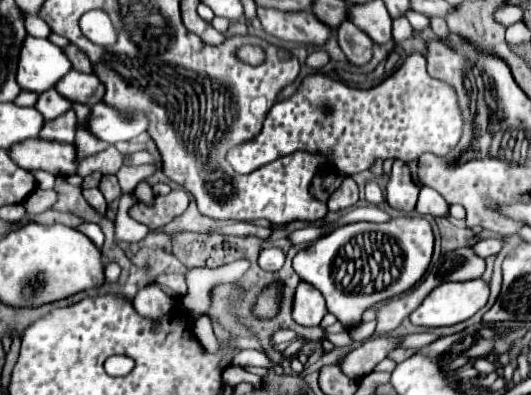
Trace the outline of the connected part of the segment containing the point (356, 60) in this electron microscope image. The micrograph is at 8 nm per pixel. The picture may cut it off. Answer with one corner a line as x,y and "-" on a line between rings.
352,21
342,25
342,29
338,29
336,35
338,35
340,49
344,51
344,55
350,63
366,65
372,59
374,41
362,29
358,29

